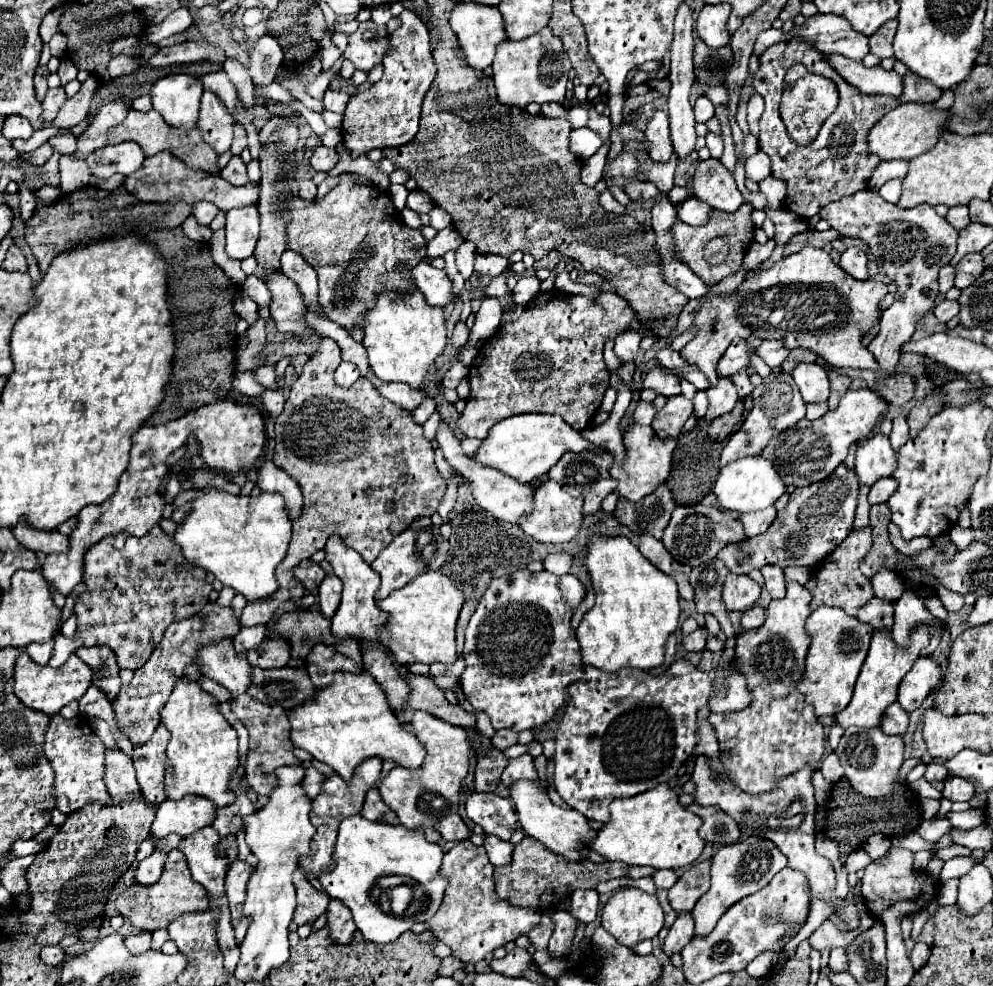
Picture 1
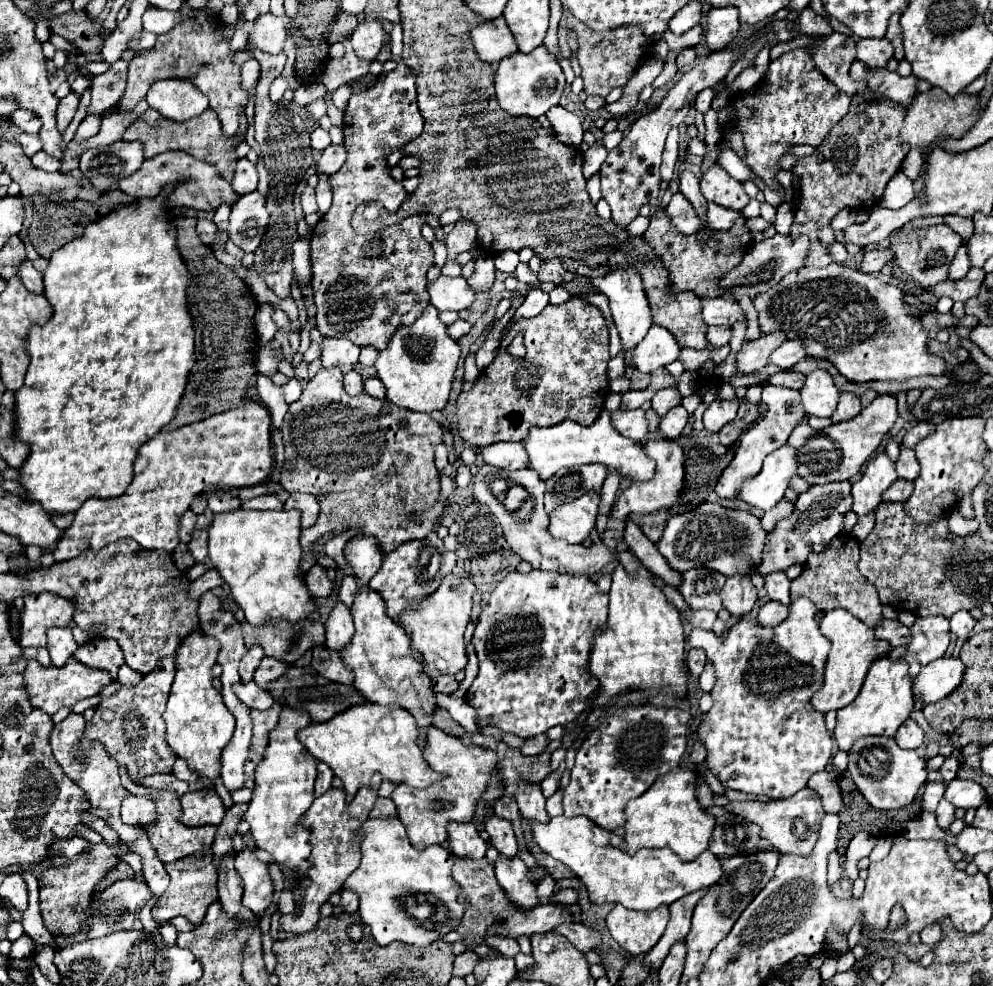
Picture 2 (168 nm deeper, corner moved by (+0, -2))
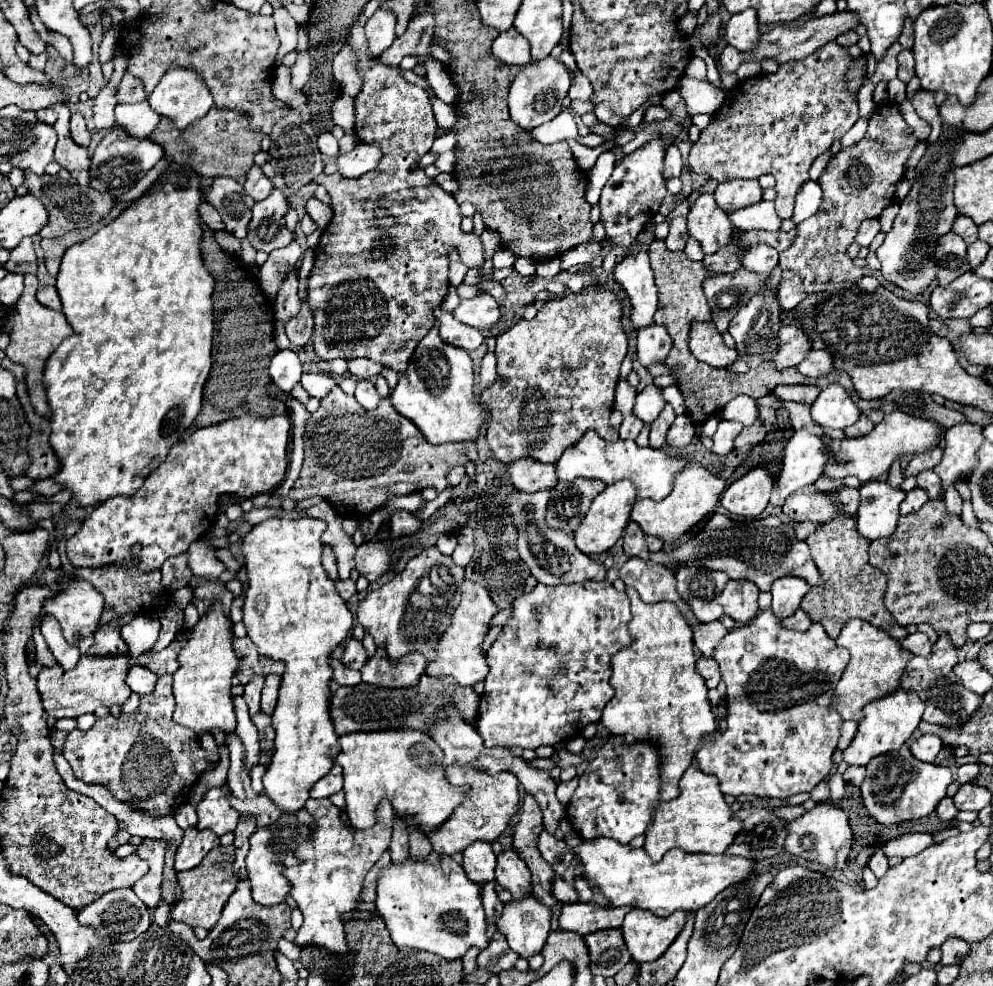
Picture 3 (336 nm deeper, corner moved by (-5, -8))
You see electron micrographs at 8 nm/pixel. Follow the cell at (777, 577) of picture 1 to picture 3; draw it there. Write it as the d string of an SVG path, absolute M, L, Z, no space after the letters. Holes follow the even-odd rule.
M781 577L773 583L771 587L771 593L773 593L773 613L781 619L785 617L791 617L805 593L811 589L811 585L805 581L805 579L799 579L799 577Z

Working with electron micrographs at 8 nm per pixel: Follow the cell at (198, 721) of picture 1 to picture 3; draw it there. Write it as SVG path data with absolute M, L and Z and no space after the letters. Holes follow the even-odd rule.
M213 605L213 609L209 609L209 613L205 613L187 633L187 643L177 659L179 669L173 673L173 695L177 703L173 719L197 733L213 727L219 727L225 733L235 731L237 721L233 717L231 677L239 667L239 659L233 651L235 635L231 631L231 621L221 605Z

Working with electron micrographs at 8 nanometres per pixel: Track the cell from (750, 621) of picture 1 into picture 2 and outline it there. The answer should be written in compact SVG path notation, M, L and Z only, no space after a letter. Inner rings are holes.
M766 601L758 615L756 615L756 621L762 625L762 627L776 627L778 623L782 623L784 619L788 617L788 607L782 605L782 603L776 603L776 601Z

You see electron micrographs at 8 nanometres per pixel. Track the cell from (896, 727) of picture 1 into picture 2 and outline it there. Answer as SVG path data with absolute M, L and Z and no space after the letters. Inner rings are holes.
M908 719L896 731L894 739L896 739L898 747L902 747L902 749L916 749L916 747L920 747L924 743L924 731L918 727L918 723L914 719Z

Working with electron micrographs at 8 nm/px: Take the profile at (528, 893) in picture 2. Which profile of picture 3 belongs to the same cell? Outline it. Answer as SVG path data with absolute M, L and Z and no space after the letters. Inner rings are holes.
M527 895L521 901L509 901L497 929L507 935L509 947L523 959L531 959L541 953L549 935L551 909L537 901L537 897Z

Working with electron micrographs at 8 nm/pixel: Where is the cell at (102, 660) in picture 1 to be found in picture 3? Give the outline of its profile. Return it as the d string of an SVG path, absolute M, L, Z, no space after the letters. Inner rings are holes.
M127 613L119 619L113 619L111 623L105 623L95 633L95 643L91 645L91 655L123 655L127 653L127 643L121 639L119 629L123 623L129 623L135 615Z

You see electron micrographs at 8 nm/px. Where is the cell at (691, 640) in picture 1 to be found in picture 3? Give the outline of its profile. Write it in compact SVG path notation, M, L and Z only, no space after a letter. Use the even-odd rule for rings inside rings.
M699 657L697 659L697 671L699 675L705 679L707 689L715 689L721 681L721 673L719 673L719 665L715 663L715 659L707 659L707 657Z

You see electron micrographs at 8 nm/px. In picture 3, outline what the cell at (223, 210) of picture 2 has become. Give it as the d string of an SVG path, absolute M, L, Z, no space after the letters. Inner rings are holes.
M217 177L209 187L207 201L221 213L225 229L237 239L247 237L247 225L251 221L251 209L255 201L245 195L243 185L231 177Z

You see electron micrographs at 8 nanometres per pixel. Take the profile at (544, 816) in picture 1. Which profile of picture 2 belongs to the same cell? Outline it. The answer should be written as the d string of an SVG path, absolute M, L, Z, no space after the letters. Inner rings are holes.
M584 815L550 817L548 823L530 819L526 825L544 853L570 867L582 879L588 887L590 901L596 905L622 903L628 909L648 911L660 905L670 905L702 887L710 887L722 875L720 861L710 851L704 851L698 859L688 863L672 855L670 849L640 849L630 855L626 853L621 837L598 827Z

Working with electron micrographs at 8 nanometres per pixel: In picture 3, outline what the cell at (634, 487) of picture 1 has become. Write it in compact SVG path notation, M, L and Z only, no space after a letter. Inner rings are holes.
M685 457L689 461L687 469L681 471L675 479L673 491L667 499L663 501L653 501L653 499L639 499L633 505L633 513L631 519L635 523L639 523L639 527L647 533L647 535L655 535L665 543L673 543L677 539L681 539L687 531L691 531L699 521L703 521L707 515L715 513L715 505L721 497L721 493L727 487L727 481L713 475L709 469L705 469L697 459Z

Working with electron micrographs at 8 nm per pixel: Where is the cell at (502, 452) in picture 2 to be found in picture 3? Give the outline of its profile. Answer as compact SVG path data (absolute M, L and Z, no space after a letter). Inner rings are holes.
M529 457L507 465L507 471L511 475L511 483L515 485L515 489L525 491L525 493L553 489L559 483L557 473L555 473L555 465L531 461Z

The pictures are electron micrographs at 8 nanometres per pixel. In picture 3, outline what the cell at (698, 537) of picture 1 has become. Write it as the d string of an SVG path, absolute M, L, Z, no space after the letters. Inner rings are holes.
M715 513L697 535L681 543L677 549L669 553L651 553L651 561L655 563L667 563L669 559L681 559L681 567L695 565L701 569L705 567L725 571L731 579L749 579L759 587L759 591L769 591L771 583L785 575L807 579L811 585L825 585L825 581L821 581L821 573L809 553L807 543L797 541L793 525L783 523L779 517L773 515L765 517L765 521L755 519L739 523Z

